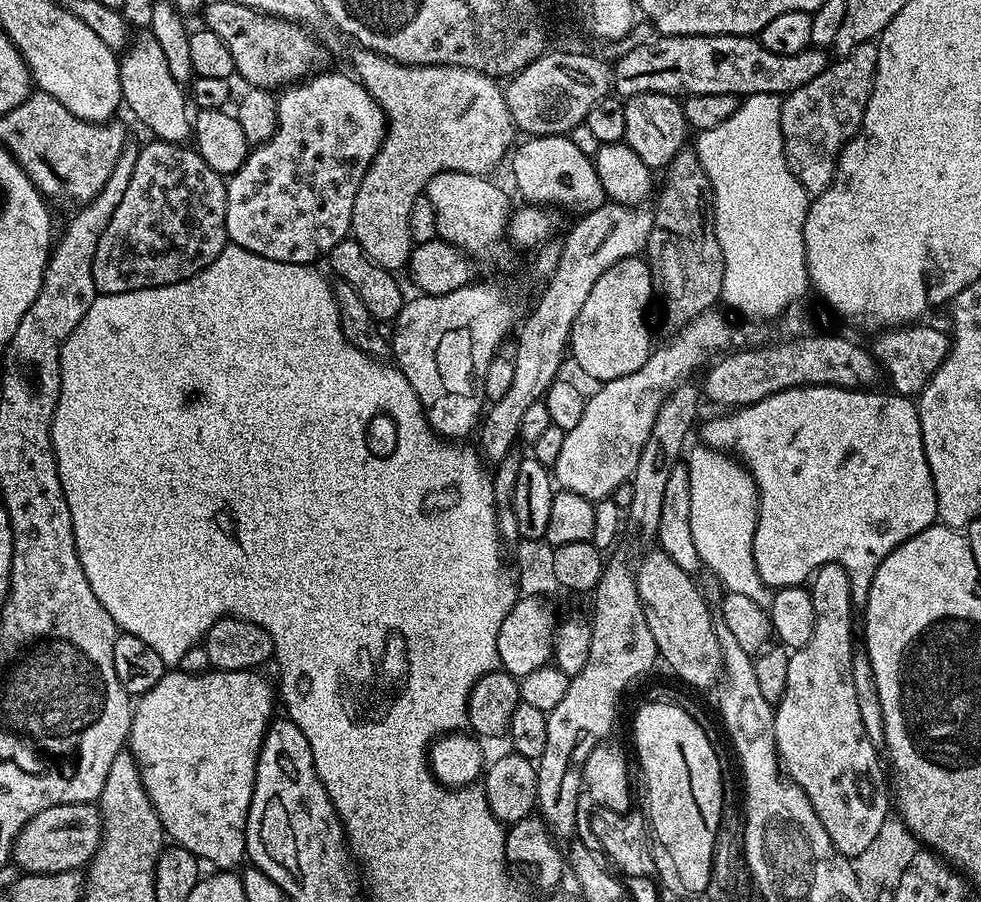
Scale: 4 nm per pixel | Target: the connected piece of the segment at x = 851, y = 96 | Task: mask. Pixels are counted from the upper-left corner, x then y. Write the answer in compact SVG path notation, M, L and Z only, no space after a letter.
M875 43L858 46L849 56L835 59L818 78L798 86L780 101L782 106L782 138L788 169L802 182L810 194L819 194L836 179L836 162L844 145L856 135L872 93L878 50Z

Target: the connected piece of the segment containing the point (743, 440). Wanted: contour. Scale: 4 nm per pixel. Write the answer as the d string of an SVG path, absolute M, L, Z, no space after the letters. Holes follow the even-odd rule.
M821 384L811 388L787 388L778 394L770 394L770 398L762 398L756 404L749 404L742 408L729 411L724 416L716 416L701 423L700 436L705 445L717 450L731 450L740 452L739 459L754 478L756 490L760 494L760 509L758 510L758 522L754 530L754 566L758 566L758 574L762 582L770 589L795 588L800 580L800 548L812 548L816 555L815 563L841 564L848 575L852 577L852 588L856 592L867 591L870 578L882 566L882 562L902 542L906 542L911 536L917 536L922 530L931 528L937 523L936 491L934 490L934 478L930 474L930 466L926 462L926 450L922 446L922 434L920 433L920 410L909 397L898 396L891 391L876 392L877 390L857 390L854 388L827 388ZM800 484L800 488L806 495L801 498L800 504L791 504L788 501L787 492L792 492Z

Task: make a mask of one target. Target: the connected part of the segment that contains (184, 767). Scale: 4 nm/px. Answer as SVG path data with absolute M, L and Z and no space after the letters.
M168 670L151 690L135 701L132 710L127 747L136 759L140 781L165 833L201 861L209 860L216 870L235 869L235 864L246 856L246 818L256 785L256 763L264 733L274 719L274 688L260 674L256 670L207 670L199 675L188 675L181 670Z

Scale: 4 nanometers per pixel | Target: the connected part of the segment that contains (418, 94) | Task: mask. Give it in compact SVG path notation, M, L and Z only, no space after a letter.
M357 47L356 53L352 56L351 71L358 77L360 84L369 94L378 102L378 106L384 111L386 117L386 135L384 145L378 150L378 154L370 162L370 166L366 170L366 174L362 178L362 186L358 190L358 194L354 198L354 214L352 215L351 239L357 240L362 246L365 254L378 266L387 268L389 272L396 274L407 265L408 259L412 257L412 249L414 247L410 238L410 206L414 206L414 202L419 196L425 195L430 178L434 178L443 172L472 172L476 176L491 177L492 171L499 166L504 160L504 155L513 148L517 143L518 129L510 110L506 106L506 98L504 97L504 88L501 87L493 77L488 76L484 72L478 70L470 70L462 66L450 66L449 64L399 64L397 60L391 60L385 56L379 56L377 52L371 52L368 48Z

